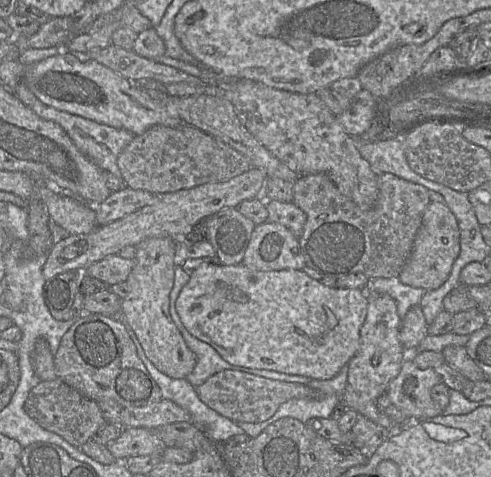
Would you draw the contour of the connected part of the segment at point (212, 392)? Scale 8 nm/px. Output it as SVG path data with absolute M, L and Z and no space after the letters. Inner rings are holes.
M223 370L195 387L198 397L209 408L235 423L260 423L272 417L279 406L291 399L313 398L316 393L307 385L263 378L257 375Z

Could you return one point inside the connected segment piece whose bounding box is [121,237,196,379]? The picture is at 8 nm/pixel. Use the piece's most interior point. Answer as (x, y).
(145, 307)

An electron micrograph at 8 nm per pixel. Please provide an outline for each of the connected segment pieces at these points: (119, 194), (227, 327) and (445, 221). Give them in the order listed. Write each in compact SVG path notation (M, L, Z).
M125 186L123 189L111 192L100 204L94 204L98 227L105 226L132 212L135 212L155 202L156 193Z
M207 262L191 272L175 305L188 332L212 346L228 363L315 380L333 378L358 352L360 329L368 309L365 289L328 287L302 270L261 271L242 263L227 266Z
M430 202L424 210L410 257L398 277L412 287L437 289L448 279L459 253L460 231L456 217L445 202Z

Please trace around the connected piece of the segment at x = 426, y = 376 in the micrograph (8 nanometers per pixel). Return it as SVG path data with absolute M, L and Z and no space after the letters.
M407 357L399 374L389 383L387 394L409 420L425 420L444 414L431 398L432 387L441 381L433 368L421 369Z

